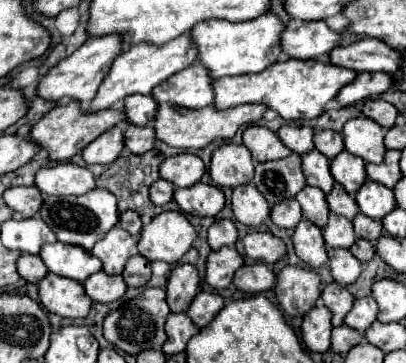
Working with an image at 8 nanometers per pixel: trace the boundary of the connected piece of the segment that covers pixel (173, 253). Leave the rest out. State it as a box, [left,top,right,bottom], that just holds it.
[139,212,197,264]

